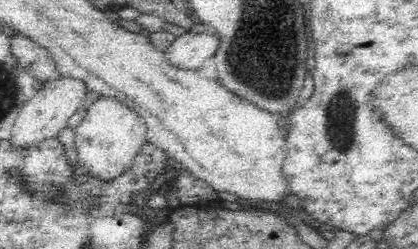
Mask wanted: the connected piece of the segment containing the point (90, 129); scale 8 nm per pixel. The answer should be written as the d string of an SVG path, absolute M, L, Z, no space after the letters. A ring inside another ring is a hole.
M99 97L87 108L83 120L74 128L74 148L78 161L93 176L103 180L114 178L125 167L129 167L135 154L148 141L147 128L142 117L127 104L115 97Z

